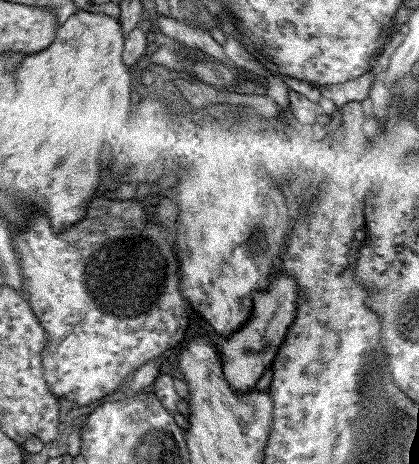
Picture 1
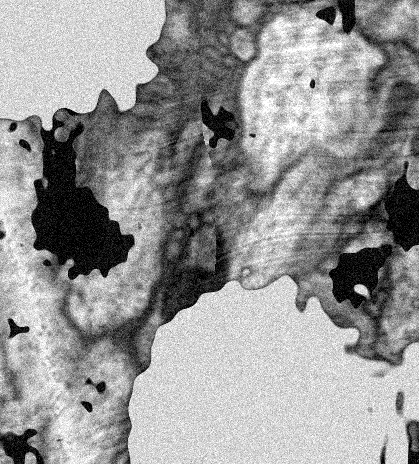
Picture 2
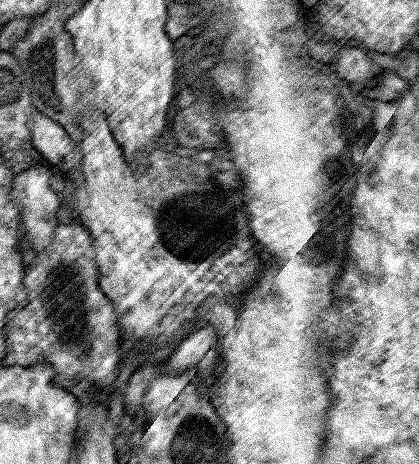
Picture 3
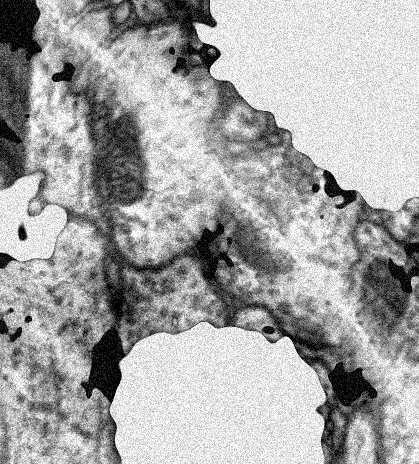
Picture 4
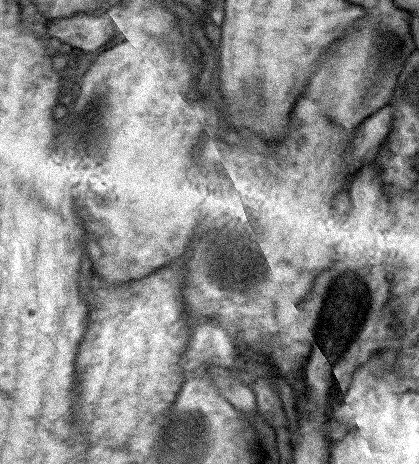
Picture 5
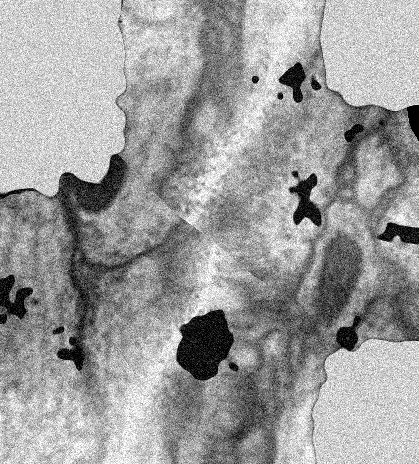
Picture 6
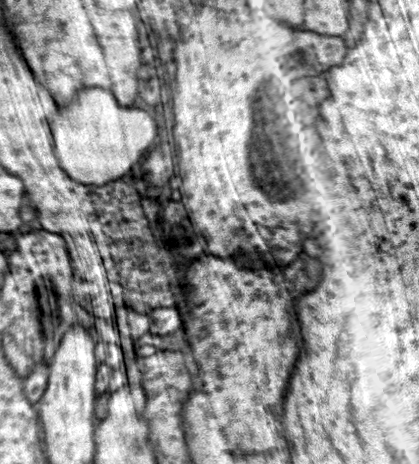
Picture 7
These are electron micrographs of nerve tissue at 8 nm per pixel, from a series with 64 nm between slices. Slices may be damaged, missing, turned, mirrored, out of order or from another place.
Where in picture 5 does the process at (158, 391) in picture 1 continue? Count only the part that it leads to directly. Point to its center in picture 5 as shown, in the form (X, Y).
(208, 344)

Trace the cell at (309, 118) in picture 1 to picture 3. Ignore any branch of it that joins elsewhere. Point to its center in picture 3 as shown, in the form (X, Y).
(351, 65)

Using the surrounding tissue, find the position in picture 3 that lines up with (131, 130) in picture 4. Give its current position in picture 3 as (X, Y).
(324, 164)

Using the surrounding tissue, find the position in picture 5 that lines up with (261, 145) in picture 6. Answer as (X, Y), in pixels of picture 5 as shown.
(261, 163)

